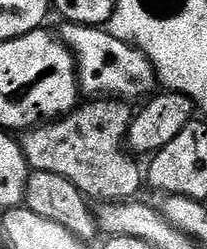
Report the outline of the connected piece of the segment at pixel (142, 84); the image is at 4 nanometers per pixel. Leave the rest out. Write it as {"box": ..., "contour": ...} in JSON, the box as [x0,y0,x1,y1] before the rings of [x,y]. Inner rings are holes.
{"box":[60,22,159,102],"contour":[[[69,22],[61,25],[60,39],[71,52],[78,66],[78,86],[83,93],[87,92],[90,98],[117,98],[123,102],[145,101],[155,95],[159,87],[158,76],[154,72],[152,62],[142,51],[134,47],[133,44],[126,44],[120,38],[112,38],[112,34],[98,26],[88,24],[72,24]]]}

